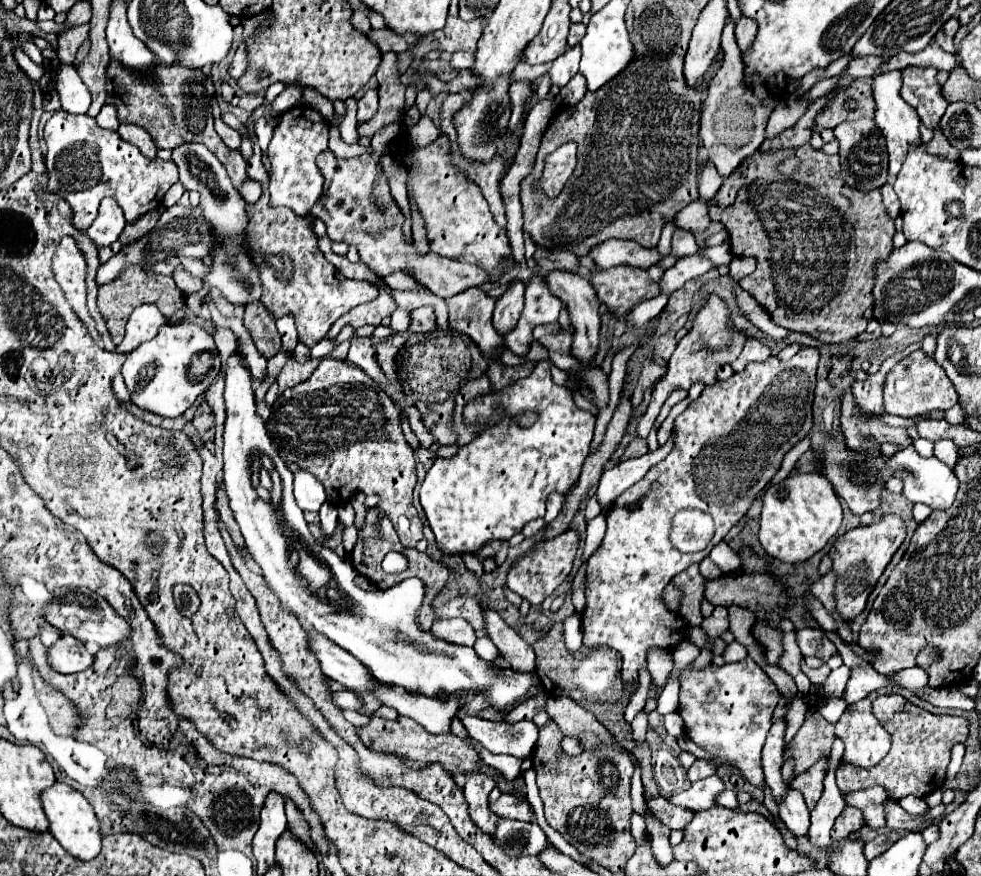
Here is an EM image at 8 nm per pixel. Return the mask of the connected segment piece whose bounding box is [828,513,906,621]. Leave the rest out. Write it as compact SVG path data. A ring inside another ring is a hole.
M888 513L878 523L872 523L868 527L856 527L836 539L836 543L832 545L828 555L832 557L832 571L838 577L836 587L834 587L836 609L844 617L844 621L852 621L854 617L858 617L864 611L868 595L872 593L874 585L878 583L880 575L884 573L884 569L890 563L896 549L902 545L904 537L906 537L904 521L898 515ZM880 533L882 533L884 541L888 541L888 543L880 543Z

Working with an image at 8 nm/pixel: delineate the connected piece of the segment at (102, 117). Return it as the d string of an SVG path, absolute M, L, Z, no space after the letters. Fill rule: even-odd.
M104 105L102 111L96 115L96 123L104 129L110 129L110 131L118 131L118 119L116 119L116 107L114 105Z

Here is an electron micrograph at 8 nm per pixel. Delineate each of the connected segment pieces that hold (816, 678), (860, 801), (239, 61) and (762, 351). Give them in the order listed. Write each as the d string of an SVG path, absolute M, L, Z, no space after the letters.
M804 659L801 661L801 669L808 675L808 679L810 679L812 685L822 685L824 679L828 677L828 673L830 673L830 667L828 665L822 665L818 669L810 669L810 667L806 667Z
M870 787L870 789L862 789L862 791L854 791L854 793L848 793L844 795L844 799L858 807L868 825L878 829L878 827L886 827L886 817L884 817L884 799L894 799L884 787Z
M240 43L238 49L236 49L236 55L234 55L234 59L228 67L228 73L230 73L230 77L238 79L244 73L244 69L246 69L246 45Z
M748 339L748 343L744 343L744 351L740 353L738 359L734 359L734 361L730 363L730 367L738 373L738 371L742 371L748 363L752 363L752 361L762 363L762 361L766 361L768 357L770 357L770 349L768 349L766 345L762 345L758 339Z

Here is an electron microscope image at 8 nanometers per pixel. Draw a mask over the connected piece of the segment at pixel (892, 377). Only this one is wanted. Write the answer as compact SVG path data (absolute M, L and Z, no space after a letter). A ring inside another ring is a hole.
M916 351L904 361L900 361L886 377L886 389L884 389L884 407L890 415L900 417L914 417L930 411L944 411L956 405L956 389L948 381L944 369L932 359L926 357L924 351Z

